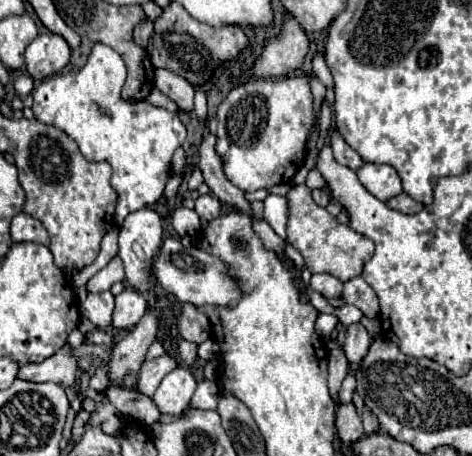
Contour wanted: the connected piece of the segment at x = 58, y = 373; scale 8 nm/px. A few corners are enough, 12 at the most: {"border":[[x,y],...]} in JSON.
{"border":[[61,347],[41,363],[19,369],[19,379],[75,387],[79,365],[73,349]]}

